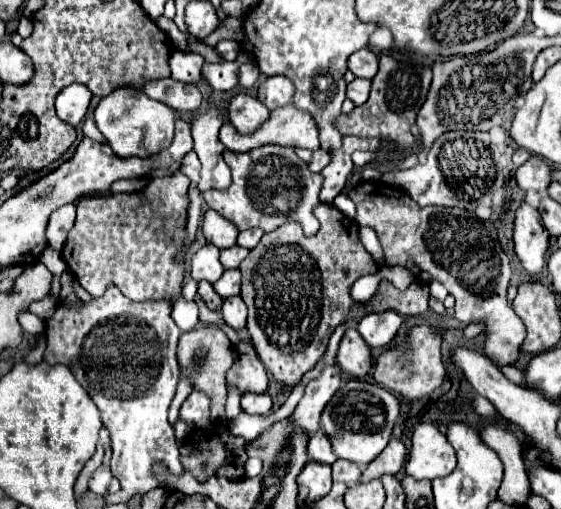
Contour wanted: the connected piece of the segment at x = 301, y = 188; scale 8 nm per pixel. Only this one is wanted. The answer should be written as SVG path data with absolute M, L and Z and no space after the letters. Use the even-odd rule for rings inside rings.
M263 145L249 153L223 151L223 159L231 169L233 183L225 191L209 189L203 193L209 209L215 209L227 221L235 223L239 231L259 227L269 233L283 225L283 221L301 223L305 235L315 235L319 231L319 221L313 215L313 209L321 203L321 173L311 173L307 163L301 161L293 149Z

